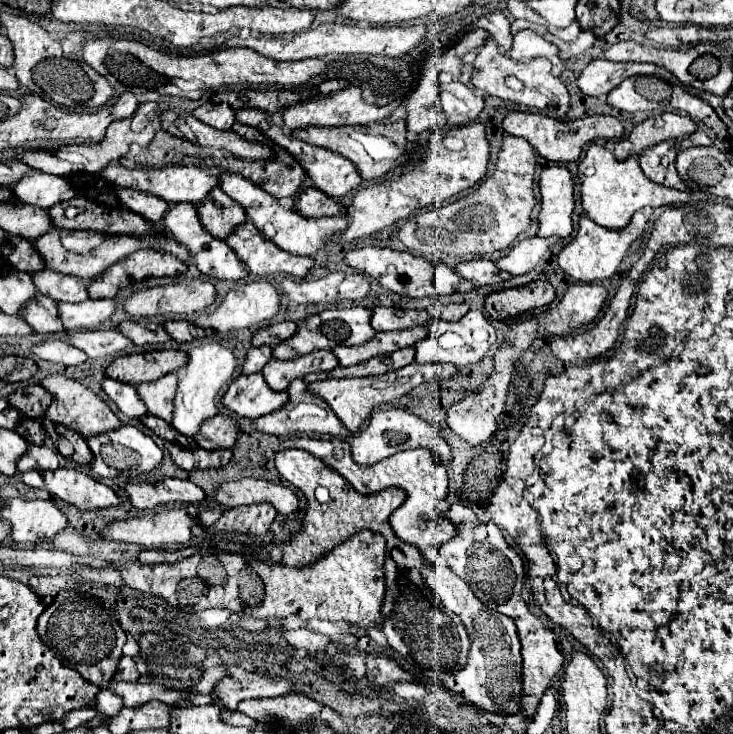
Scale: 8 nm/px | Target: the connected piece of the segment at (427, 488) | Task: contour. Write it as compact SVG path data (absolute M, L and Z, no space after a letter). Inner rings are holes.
M289 437L289 439L281 441L281 449L305 449L305 451L309 451L311 455L321 459L325 465L329 465L333 471L337 471L341 477L345 477L359 493L377 493L385 487L405 489L407 501L391 515L391 527L399 539L419 547L419 551L427 557L437 553L441 549L441 545L455 535L453 523L445 517L445 513L449 511L449 505L445 501L445 497L447 497L447 471L441 465L441 461L427 449L401 451L401 453L395 453L395 455L391 455L391 457L387 457L375 465L367 465L367 467L357 465L351 459L349 445L341 439L333 439L331 447L329 447L329 441L325 441L325 439ZM335 449L341 449L343 457L335 459L335 463L331 463L331 451L335 451Z

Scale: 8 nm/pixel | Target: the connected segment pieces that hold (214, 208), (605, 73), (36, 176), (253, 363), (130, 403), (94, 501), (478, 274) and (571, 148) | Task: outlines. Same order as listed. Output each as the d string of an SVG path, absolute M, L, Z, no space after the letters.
M221 187L211 189L207 199L197 203L195 207L205 231L219 239L225 239L239 223L245 221L245 211L239 209L239 205L235 205L235 201L229 199L229 195L221 191Z
M593 59L577 77L577 87L583 91L583 95L599 97L607 95L623 79L633 75L655 75L665 79L669 85L677 85L677 81L667 69L653 63L615 63L607 59Z
M31 171L31 173L23 175L11 187L11 193L21 203L35 205L41 209L49 209L51 205L55 205L59 201L67 201L67 199L75 197L75 191L63 177L39 173L39 171Z
M261 345L261 347L251 347L247 351L247 359L243 365L243 373L259 373L271 359L271 347L269 345Z
M105 377L101 381L101 387L107 393L107 397L119 407L119 411L125 413L127 417L139 419L139 417L147 415L147 409L143 405L143 401L139 399L139 395L137 395L137 391L135 391L133 385Z
M59 467L55 471L31 471L31 473L19 473L23 483L33 487L43 487L49 493L61 497L67 503L73 503L75 507L87 511L87 509L103 509L119 503L119 497L115 491L97 479L77 471L77 469L65 469Z
M471 259L471 261L461 261L455 265L455 273L465 279L471 281L475 287L483 287L483 285L497 285L501 281L507 279L507 273L499 271L495 267L493 261L487 259Z
M513 111L503 119L503 129L509 135L527 139L543 159L555 161L555 163L577 161L583 145L593 139L619 139L623 135L621 123L611 115L593 115L593 117L583 117L583 119L575 119L575 121L561 121L561 119L547 119L547 117L535 115L535 113Z

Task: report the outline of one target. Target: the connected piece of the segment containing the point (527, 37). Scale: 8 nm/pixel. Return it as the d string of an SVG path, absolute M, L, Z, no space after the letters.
M519 31L513 35L513 45L509 49L511 59L517 61L527 61L533 57L545 57L551 61L551 71L553 75L559 75L563 69L563 61L557 57L557 47L545 41L541 35L535 31Z

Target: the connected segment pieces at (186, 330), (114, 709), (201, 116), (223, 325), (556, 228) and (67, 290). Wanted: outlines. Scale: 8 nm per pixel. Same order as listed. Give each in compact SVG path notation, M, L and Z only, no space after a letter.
M177 319L177 321L165 321L165 331L171 335L171 339L179 343L191 343L193 341L193 325L189 321Z
M101 689L101 691L97 693L97 697L95 697L95 711L103 713L103 715L107 715L107 717L117 715L117 713L121 711L121 707L123 707L121 697L117 697L117 695L115 695L113 691L109 691L109 689Z
M207 101L201 107L197 107L193 111L193 115L199 121L203 121L203 123L215 127L215 129L231 129L231 125L235 123L235 109L229 107L229 103Z
M253 281L253 283L245 283L245 285L229 291L215 311L197 315L193 319L193 325L227 333L227 331L233 331L233 329L253 327L257 323L269 321L273 315L277 315L277 311L279 311L279 293L277 293L277 289L267 281Z
M561 165L545 167L539 177L541 191L541 211L537 215L539 221L539 237L569 237L573 231L571 213L573 213L573 181L571 173Z
M41 269L31 273L33 283L39 293L55 299L55 301L69 301L69 303L79 303L85 301L87 295L87 285L79 277L65 275L65 273L55 273L51 269Z

